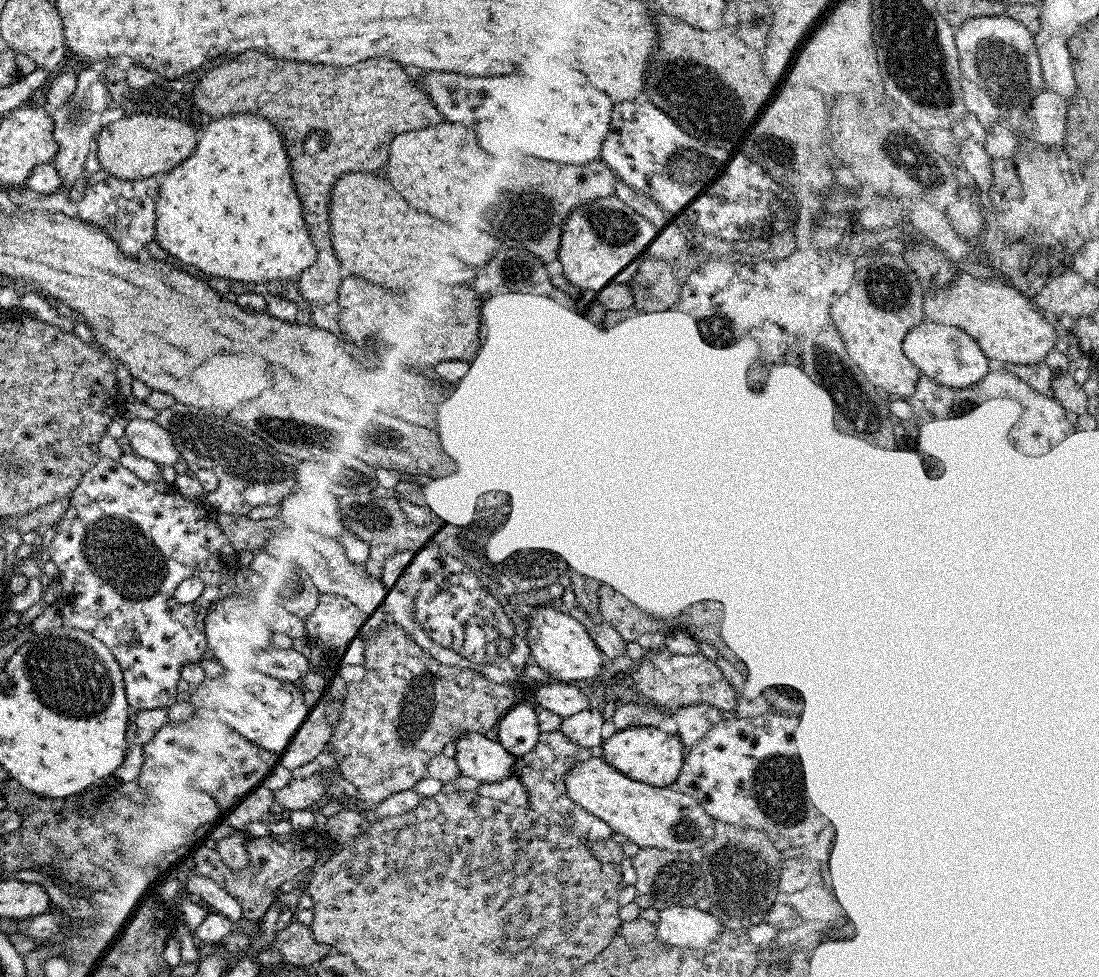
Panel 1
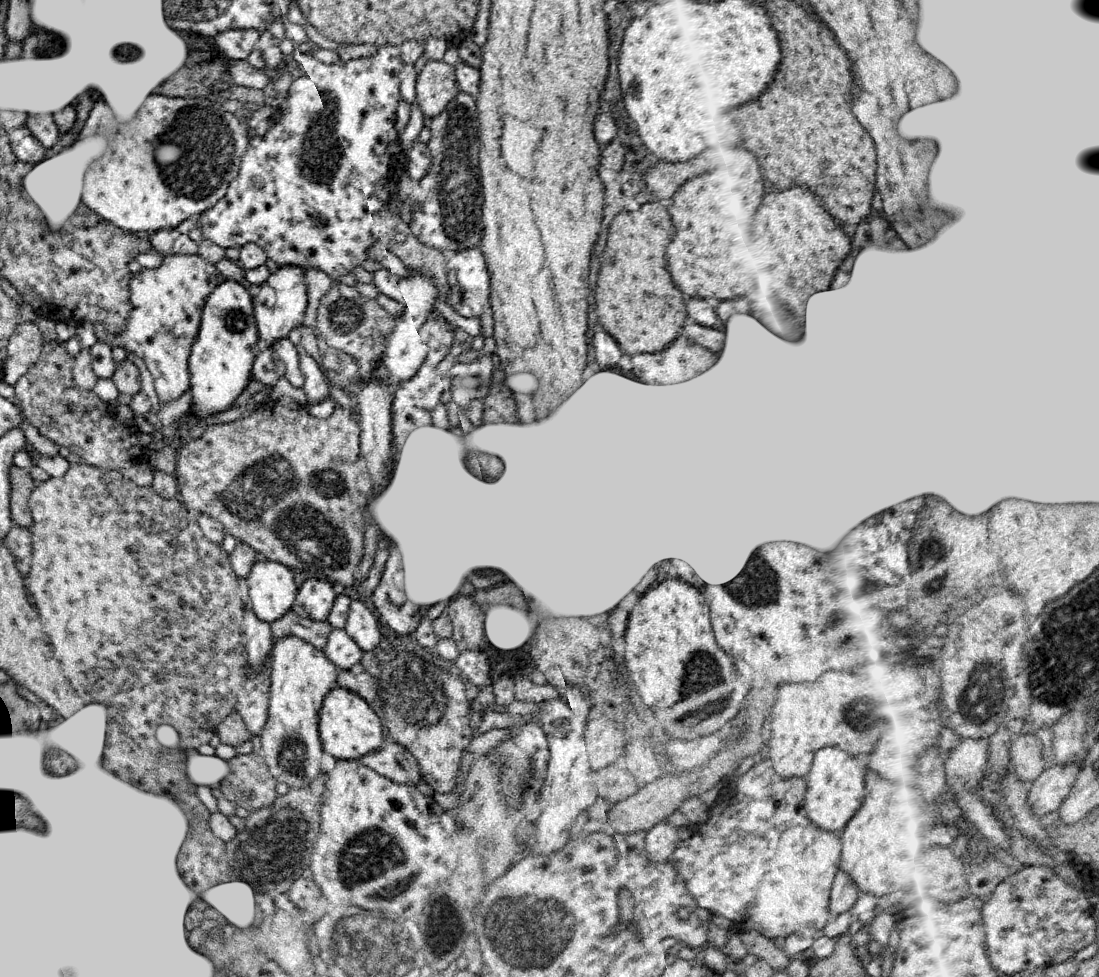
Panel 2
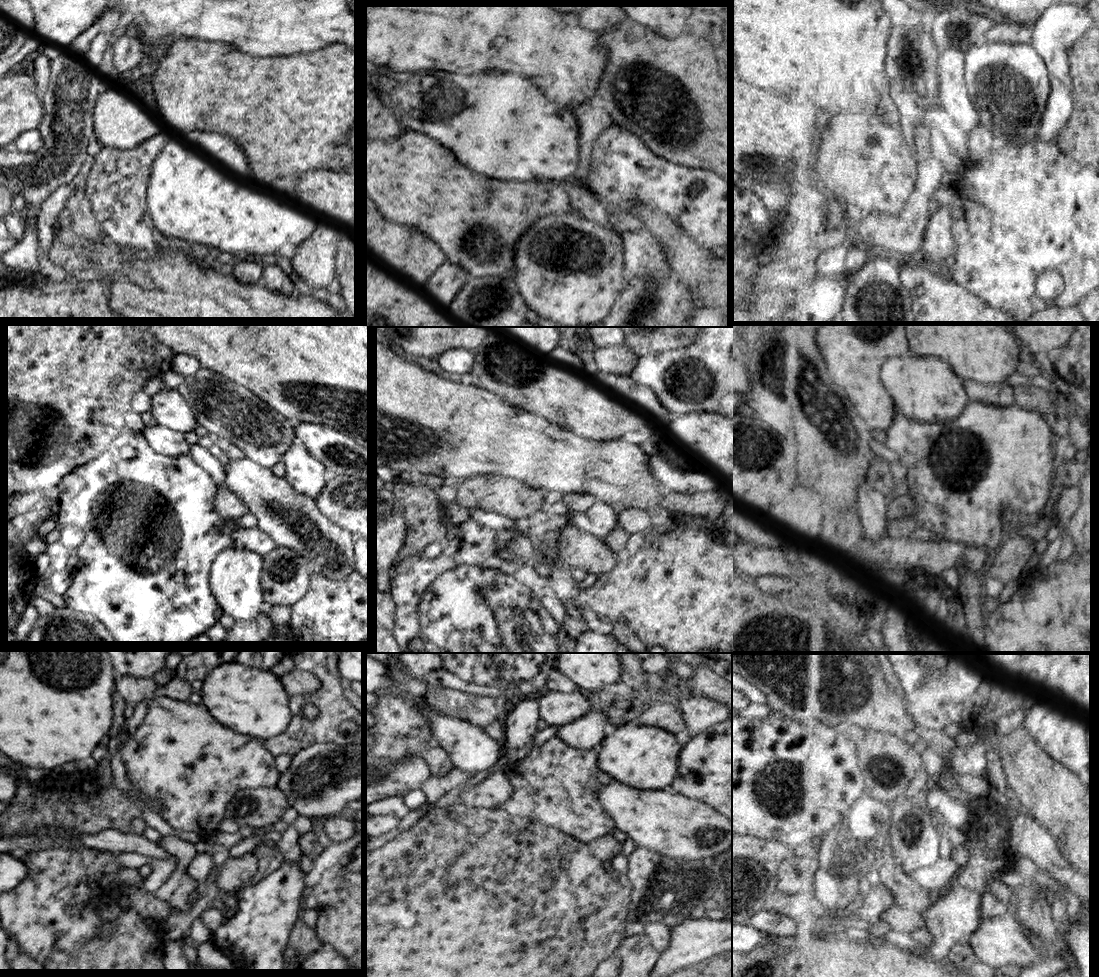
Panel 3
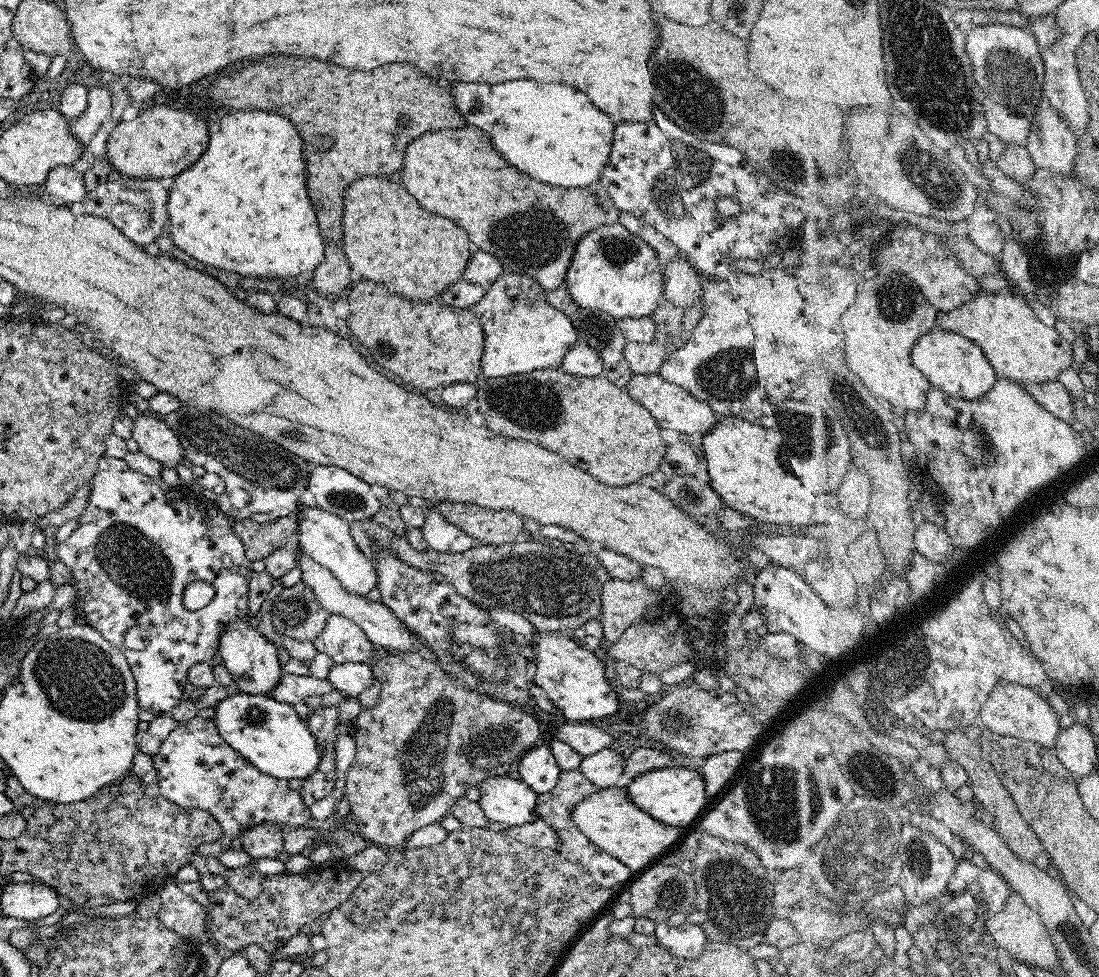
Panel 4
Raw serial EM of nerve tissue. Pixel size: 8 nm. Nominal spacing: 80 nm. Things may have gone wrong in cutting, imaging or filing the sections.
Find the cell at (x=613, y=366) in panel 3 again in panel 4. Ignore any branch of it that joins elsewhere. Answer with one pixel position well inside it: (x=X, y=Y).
(x=644, y=359)

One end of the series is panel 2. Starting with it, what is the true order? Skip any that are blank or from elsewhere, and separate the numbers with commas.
2, 4, 1, 3

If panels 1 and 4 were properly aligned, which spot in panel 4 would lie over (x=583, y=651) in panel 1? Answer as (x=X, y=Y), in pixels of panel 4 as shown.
(x=603, y=691)

